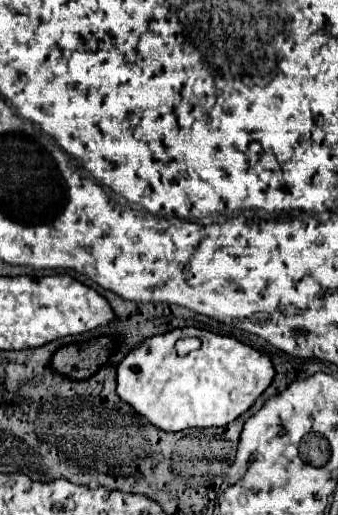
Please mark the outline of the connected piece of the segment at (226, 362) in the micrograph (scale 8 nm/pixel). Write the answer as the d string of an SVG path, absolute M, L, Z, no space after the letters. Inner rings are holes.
M184 327L148 337L130 349L116 367L116 393L158 429L182 431L188 427L228 425L254 405L272 379L274 369L268 355L232 337ZM178 337L198 337L202 347L188 355L178 355L174 349Z

